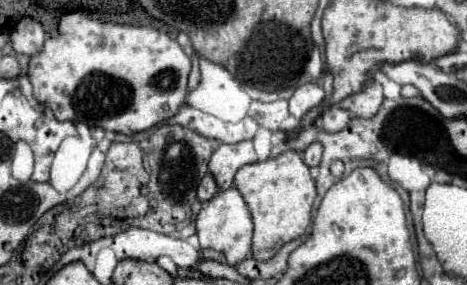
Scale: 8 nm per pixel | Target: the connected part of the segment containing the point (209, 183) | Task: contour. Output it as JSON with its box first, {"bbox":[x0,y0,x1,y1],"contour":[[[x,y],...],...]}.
{"bbox":[198,173,220,203],"contour":[[[208,173],[208,175],[202,179],[200,187],[198,187],[198,199],[200,199],[202,203],[206,203],[206,201],[210,201],[218,191],[220,191],[218,183],[216,183],[214,177]]]}

